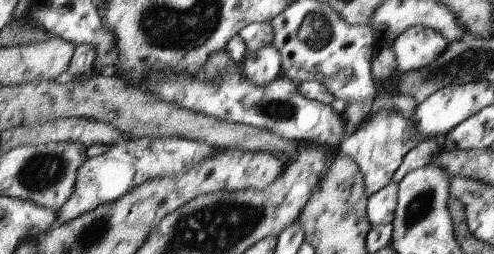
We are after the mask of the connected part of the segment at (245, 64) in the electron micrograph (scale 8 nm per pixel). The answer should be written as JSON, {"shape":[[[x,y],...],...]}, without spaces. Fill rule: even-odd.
{"shape":[[[270,45],[255,52],[248,52],[240,66],[249,82],[263,86],[275,82],[283,75],[281,60],[278,50]]]}

